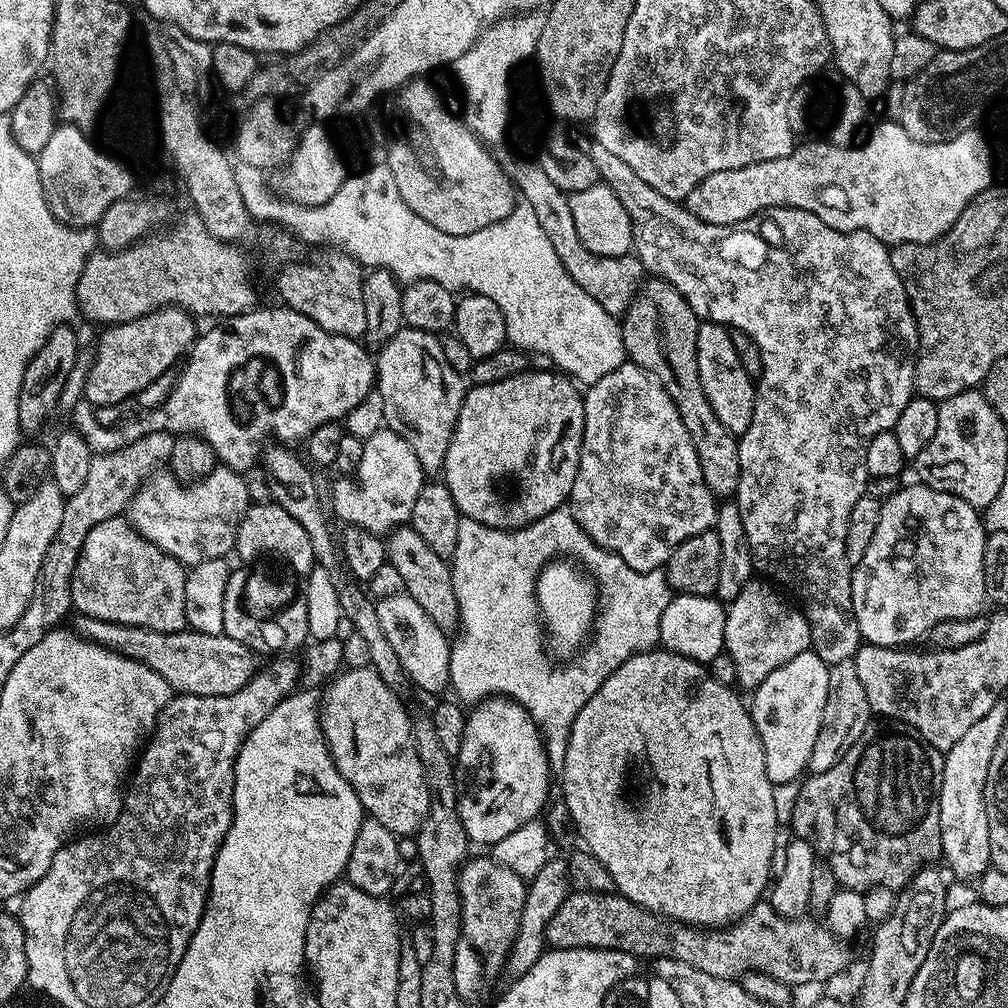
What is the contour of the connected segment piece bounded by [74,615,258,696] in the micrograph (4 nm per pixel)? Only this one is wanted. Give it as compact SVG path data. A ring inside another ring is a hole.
M77 615L75 619L75 631L85 640L92 640L95 644L101 644L103 648L150 666L150 670L166 678L166 682L176 694L185 696L234 694L242 690L242 686L250 683L258 671L257 653L242 642L223 634L211 636L191 630L159 632L82 615Z

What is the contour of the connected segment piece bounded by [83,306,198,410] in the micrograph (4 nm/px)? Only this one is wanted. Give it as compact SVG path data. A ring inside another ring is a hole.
M169 306L125 324L105 327L101 331L104 333L100 336L96 357L90 360L83 399L103 410L150 387L159 376L171 370L176 359L179 361L191 349L198 335L195 323L191 312L185 312L179 306Z

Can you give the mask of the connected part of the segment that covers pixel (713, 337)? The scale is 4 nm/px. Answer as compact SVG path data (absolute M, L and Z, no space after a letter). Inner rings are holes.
M701 323L698 330L698 378L702 378L702 390L706 390L706 398L710 406L714 406L714 414L718 414L718 422L726 426L732 435L739 438L750 426L750 418L754 418L754 402L756 401L756 384L750 374L738 362L738 350L734 350L732 332L722 324Z

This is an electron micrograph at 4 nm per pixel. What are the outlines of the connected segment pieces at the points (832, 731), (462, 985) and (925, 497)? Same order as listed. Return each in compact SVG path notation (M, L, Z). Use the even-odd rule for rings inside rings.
M855 659L838 662L829 667L830 686L826 694L826 710L822 710L822 726L818 730L818 742L814 742L814 754L808 763L808 772L815 774L830 770L834 762L841 760L854 746L854 742L866 730L873 715L870 702L866 702L866 689L858 679Z
M484 854L475 860L469 859L461 867L458 877L460 882L460 937L458 946L454 950L454 987L458 990L460 999L465 1002L480 1000L492 988L496 979L501 979L504 963L512 949L514 938L518 934L520 915L524 899L520 897L520 891L526 887L526 881L514 870L506 870L491 855Z
M923 482L916 484L905 483L880 506L878 530L874 530L874 538L870 538L870 546L866 546L866 554L862 554L862 562L858 562L851 569L852 573L852 609L854 618L858 622L861 637L869 644L877 644L883 648L899 648L912 646L915 640L923 641L928 632L938 622L943 620L957 620L981 615L983 604L986 604L986 578L984 577L984 555L986 554L986 533L981 513L970 502L958 498L949 492L939 492Z

